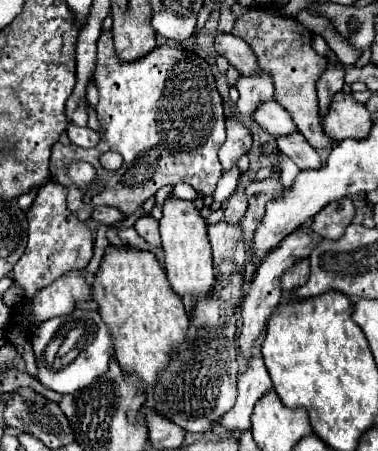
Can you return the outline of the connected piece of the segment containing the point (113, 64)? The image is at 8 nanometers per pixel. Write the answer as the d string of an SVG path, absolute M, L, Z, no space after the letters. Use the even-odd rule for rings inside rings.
M111 30L101 34L97 48L99 60L95 86L99 90L97 118L103 130L101 142L89 150L57 142L53 146L53 160L49 166L51 178L67 186L67 206L73 214L81 220L87 218L87 212L81 214L75 208L75 200L71 202L67 166L75 160L89 162L97 170L97 180L105 186L103 192L93 196L91 204L85 204L87 210L105 204L115 206L129 216L139 210L147 198L157 194L161 186L179 182L191 184L203 196L213 194L223 172L217 152L225 142L225 116L211 66L201 56L169 44L157 46L139 60L123 62L115 54ZM109 150L123 156L123 166L115 172L107 172L99 164L99 156Z

